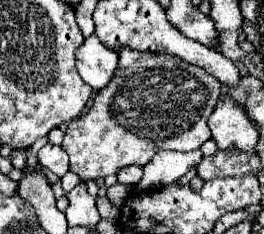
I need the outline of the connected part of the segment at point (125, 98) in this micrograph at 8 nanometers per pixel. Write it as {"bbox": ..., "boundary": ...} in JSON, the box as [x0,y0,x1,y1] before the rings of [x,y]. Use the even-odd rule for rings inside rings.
{"bbox":[61,48,221,182],"boundary":[[[125,48],[119,52],[119,66],[111,82],[97,92],[89,112],[75,118],[65,130],[61,146],[69,154],[69,170],[85,182],[87,178],[105,178],[109,174],[117,174],[123,166],[145,166],[159,150],[197,150],[211,138],[207,120],[213,114],[219,96],[221,82],[217,82],[217,78],[205,70],[185,64],[181,58]]]}

